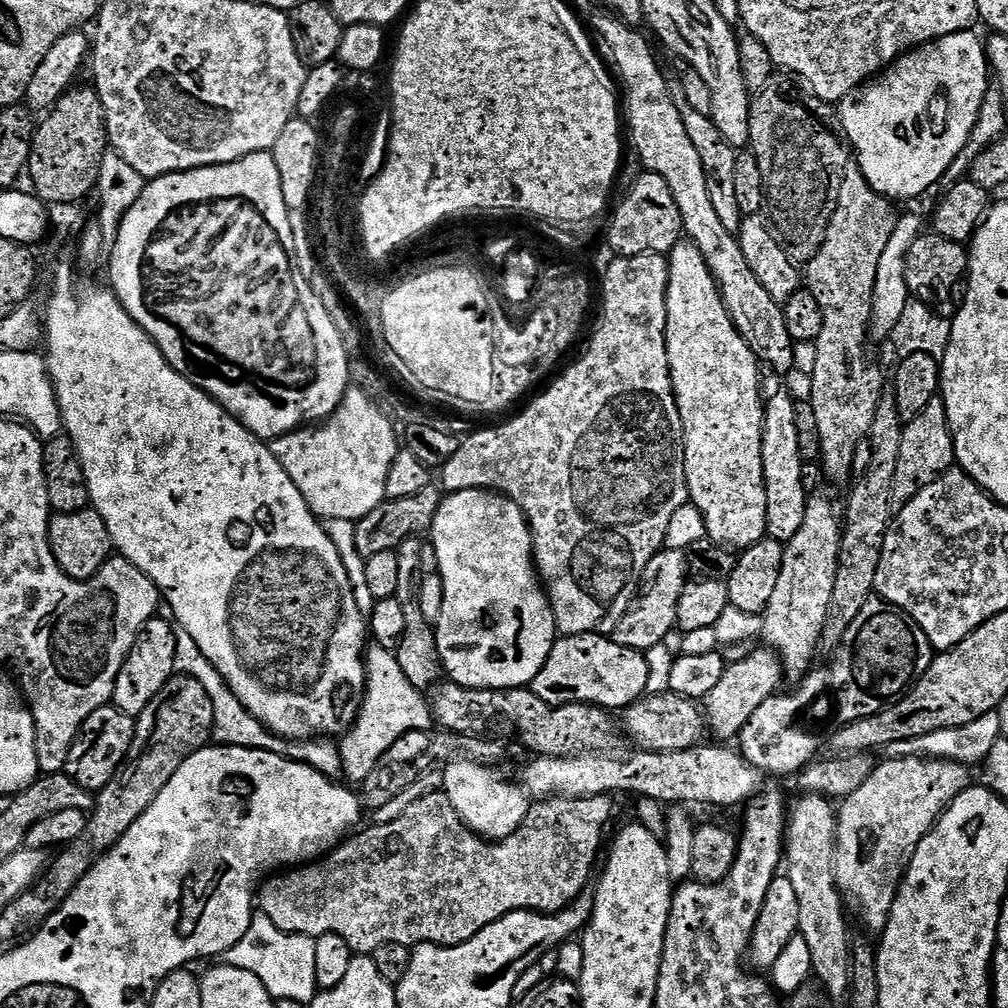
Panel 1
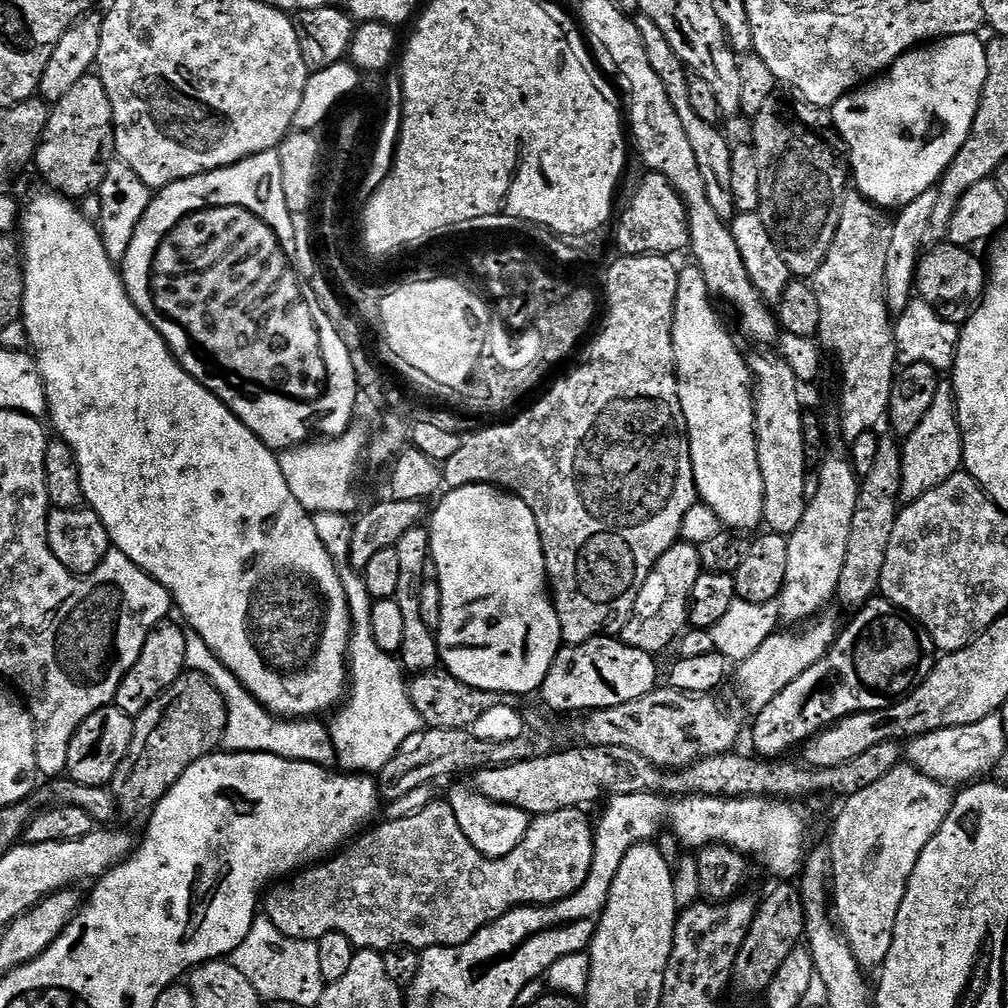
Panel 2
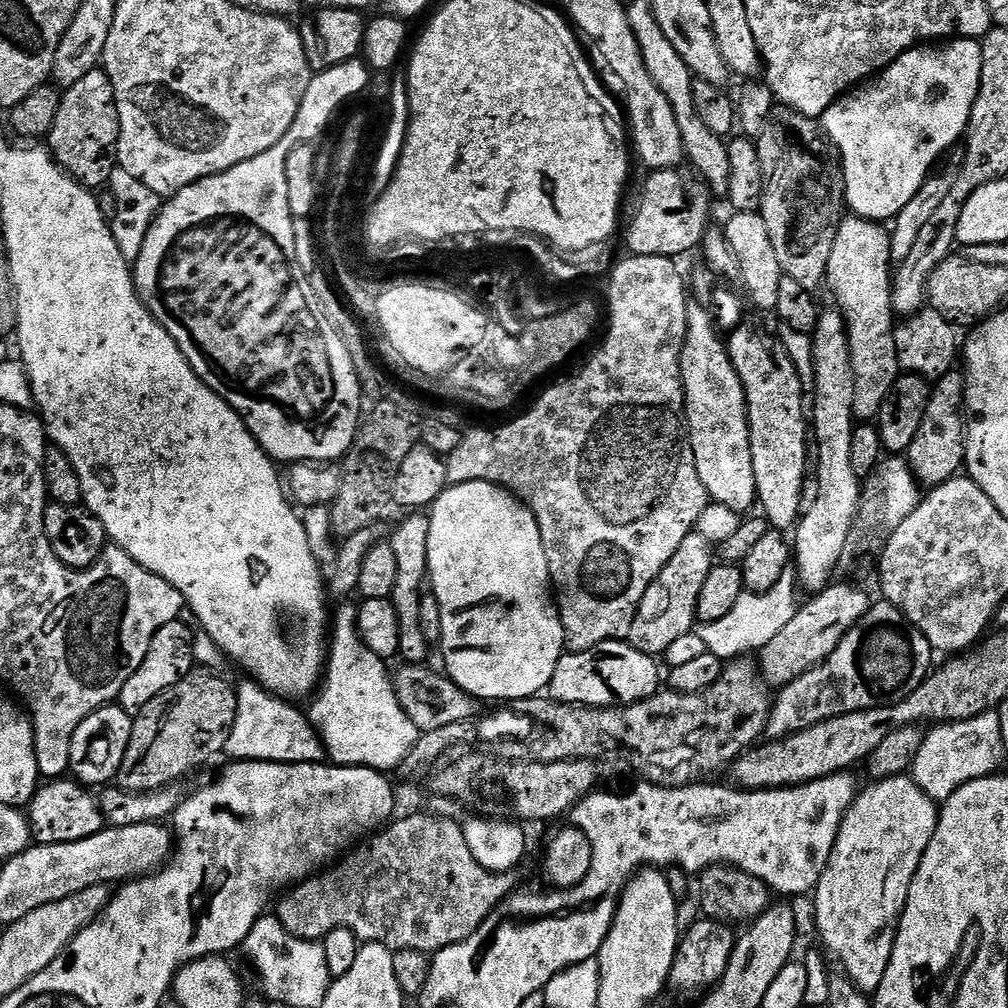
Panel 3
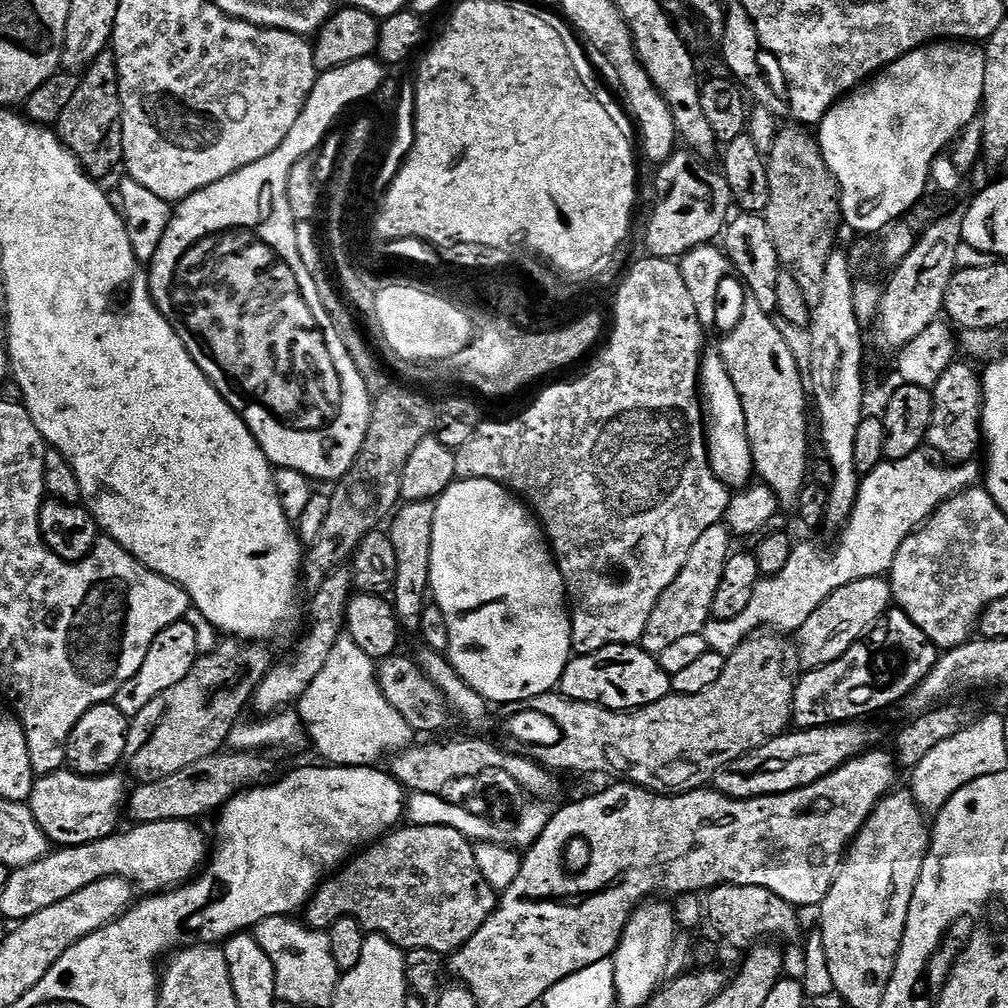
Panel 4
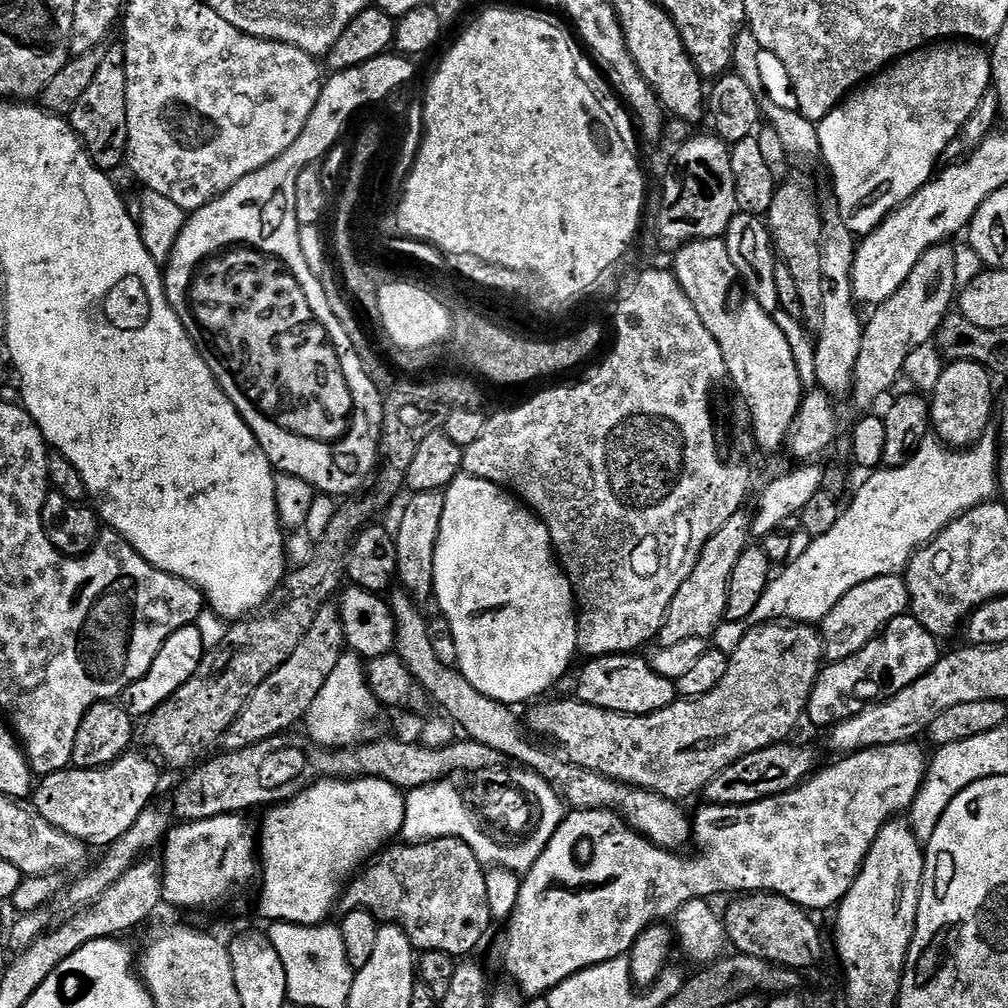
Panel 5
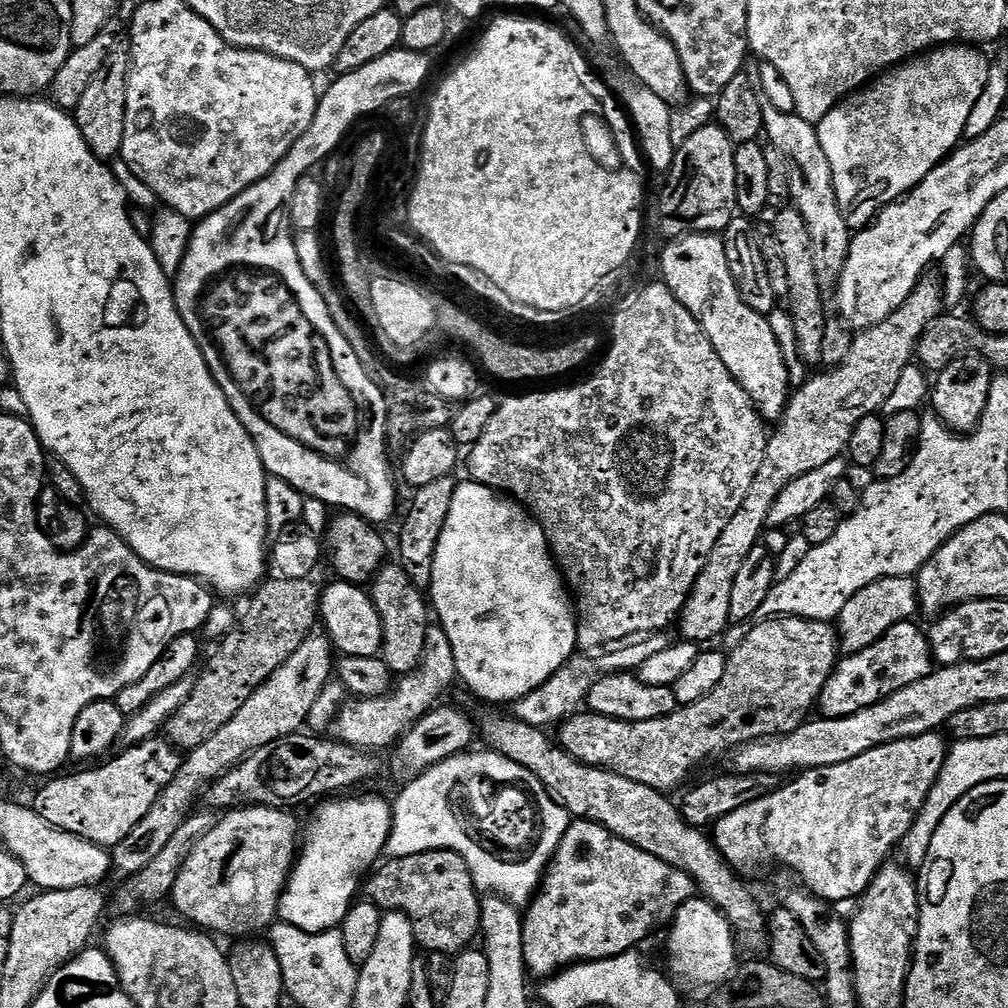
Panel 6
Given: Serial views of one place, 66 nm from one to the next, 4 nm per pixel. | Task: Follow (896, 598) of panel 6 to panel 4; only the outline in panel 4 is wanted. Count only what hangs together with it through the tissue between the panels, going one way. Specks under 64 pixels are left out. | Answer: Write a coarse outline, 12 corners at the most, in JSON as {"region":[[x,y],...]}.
{"region":[[871,576],[842,586],[794,634],[805,669],[834,662],[893,607]]}

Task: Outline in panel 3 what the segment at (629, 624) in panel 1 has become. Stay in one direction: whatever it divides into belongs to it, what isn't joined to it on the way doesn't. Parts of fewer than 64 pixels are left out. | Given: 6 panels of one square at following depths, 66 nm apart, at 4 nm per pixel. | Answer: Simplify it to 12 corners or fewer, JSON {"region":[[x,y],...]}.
{"region":[[694,530],[636,609],[627,643],[653,658],[693,631],[714,545]]}

